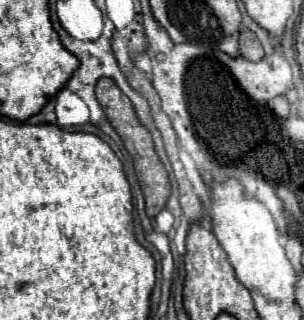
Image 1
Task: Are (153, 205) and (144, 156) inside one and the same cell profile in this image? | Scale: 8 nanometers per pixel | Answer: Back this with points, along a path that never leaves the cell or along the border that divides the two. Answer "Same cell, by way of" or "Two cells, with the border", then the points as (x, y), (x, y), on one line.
Same cell, by way of (150, 181)

